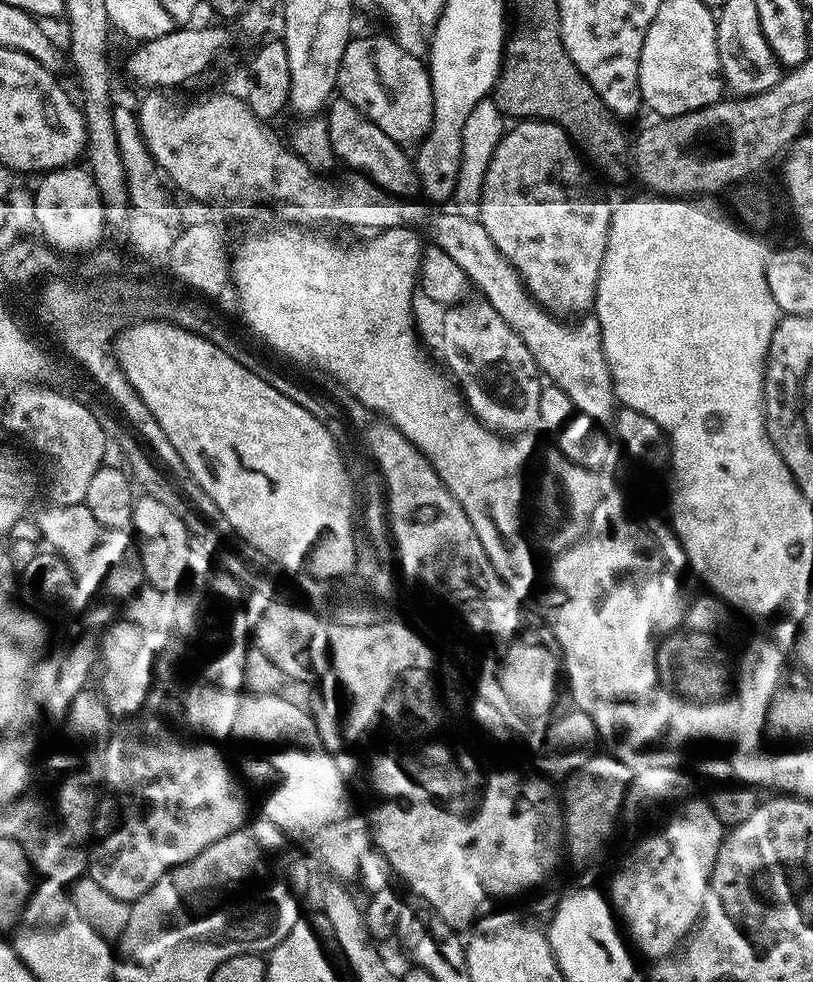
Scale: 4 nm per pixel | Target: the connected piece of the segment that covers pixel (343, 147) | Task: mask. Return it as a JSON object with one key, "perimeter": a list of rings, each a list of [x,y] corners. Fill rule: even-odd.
{"perimeter":[[[336,98],[327,105],[328,141],[332,155],[345,164],[345,169],[368,176],[378,187],[393,197],[412,198],[421,191],[413,157],[403,152],[401,141],[390,138],[386,130],[378,130],[349,100]]]}

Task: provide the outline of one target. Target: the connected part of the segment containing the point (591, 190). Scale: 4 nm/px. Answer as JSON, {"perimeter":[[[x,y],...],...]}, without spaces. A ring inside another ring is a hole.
{"perimeter":[[[524,118],[513,124],[516,125],[511,125],[498,142],[494,158],[490,158],[482,186],[479,222],[486,226],[494,246],[519,270],[529,292],[549,312],[576,318],[595,305],[614,204],[596,185],[593,169],[582,159],[568,133],[548,120]]]}

